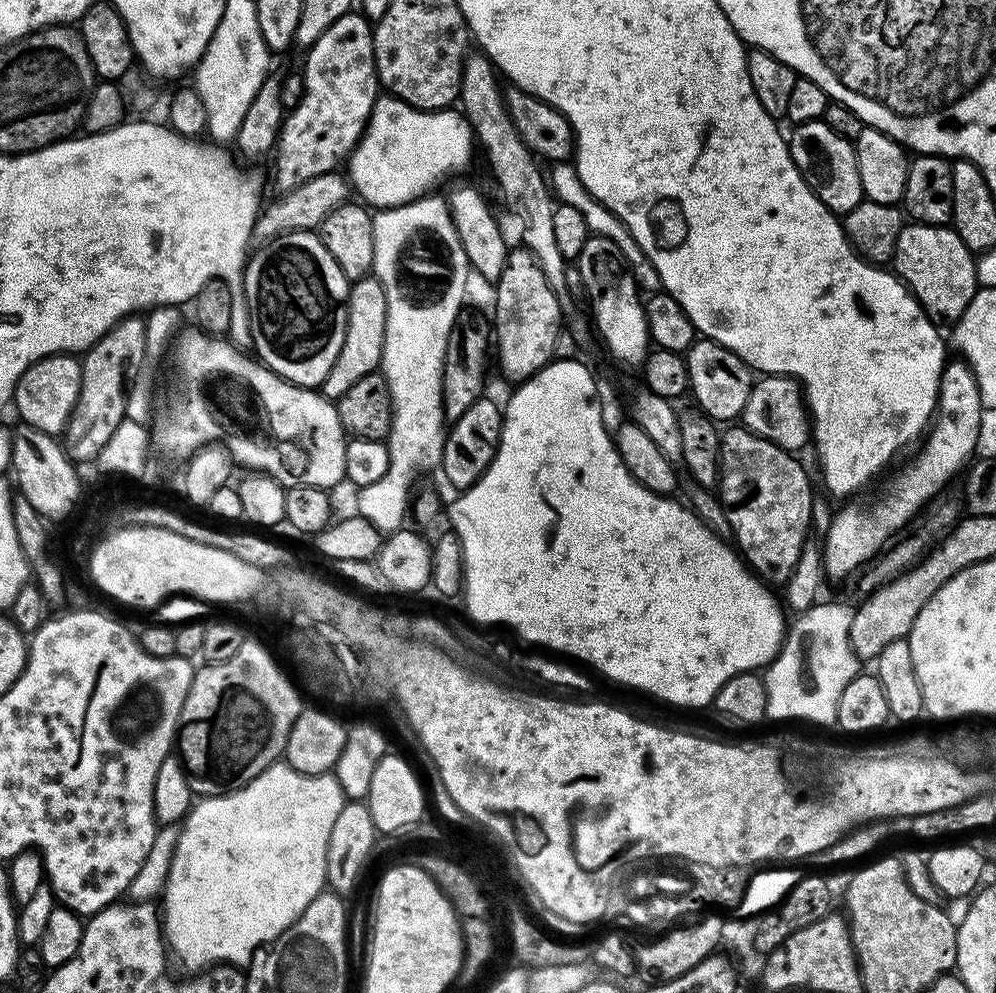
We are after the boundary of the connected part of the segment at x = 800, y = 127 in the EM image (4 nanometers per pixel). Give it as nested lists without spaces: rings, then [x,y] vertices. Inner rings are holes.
[[[823,119],[808,120],[795,125],[796,133],[790,136],[792,161],[804,175],[804,181],[810,185],[813,194],[827,206],[831,212],[845,214],[854,210],[865,199],[862,190],[862,178],[858,174],[858,162],[853,141],[826,123]]]

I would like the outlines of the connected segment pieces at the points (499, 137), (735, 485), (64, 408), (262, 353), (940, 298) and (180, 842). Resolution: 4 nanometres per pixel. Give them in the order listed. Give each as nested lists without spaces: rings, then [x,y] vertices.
[[[472,54],[465,59],[464,69],[460,75],[459,103],[464,103],[463,115],[470,121],[475,135],[484,143],[488,151],[488,162],[492,166],[492,176],[498,187],[504,191],[512,208],[524,219],[523,247],[527,248],[538,262],[542,274],[546,274],[546,282],[554,290],[560,301],[560,311],[566,321],[566,328],[573,333],[577,349],[584,350],[592,344],[593,333],[590,331],[590,320],[580,313],[580,308],[568,296],[568,272],[562,250],[558,250],[558,242],[554,238],[554,210],[556,204],[552,200],[552,192],[540,173],[537,157],[520,141],[519,134],[512,127],[506,111],[506,100],[500,96],[500,84],[496,81],[498,69],[487,56]]]
[[[743,426],[732,428],[729,432],[725,431],[720,438],[720,483],[718,485],[718,493],[720,492],[720,500],[724,503],[724,516],[728,519],[728,524],[732,527],[732,536],[735,547],[746,557],[748,567],[760,577],[761,580],[769,585],[784,586],[794,574],[795,567],[798,565],[799,555],[802,554],[803,546],[810,540],[808,527],[812,524],[812,484],[808,481],[808,472],[804,469],[805,465],[793,453],[788,452],[784,448],[779,448],[774,442],[770,442],[761,436],[755,436],[750,429]]]
[[[57,354],[55,356],[44,356],[38,362],[31,364],[16,384],[14,397],[14,408],[20,411],[20,416],[29,428],[36,428],[48,436],[59,437],[65,431],[68,420],[75,409],[76,399],[79,398],[81,361],[72,354]]]
[[[289,230],[273,235],[271,239],[257,252],[255,249],[244,266],[242,291],[244,304],[248,307],[248,328],[252,331],[255,355],[283,380],[316,390],[323,385],[326,374],[330,374],[330,366],[334,366],[338,350],[342,350],[342,338],[346,338],[350,281],[315,231]]]
[[[919,222],[905,223],[897,238],[895,262],[895,275],[911,290],[933,321],[959,320],[978,290],[976,256],[951,226]]]
[[[287,762],[270,765],[258,778],[225,796],[197,799],[179,829],[168,881],[164,884],[162,927],[167,947],[174,956],[176,951],[186,967],[196,968],[192,970],[204,970],[219,963],[251,964],[253,956],[277,940],[300,919],[306,906],[325,891],[327,843],[345,803],[335,775],[311,776],[300,773]]]

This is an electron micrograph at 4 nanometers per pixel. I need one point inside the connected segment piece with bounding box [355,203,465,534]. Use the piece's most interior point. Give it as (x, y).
(414, 347)

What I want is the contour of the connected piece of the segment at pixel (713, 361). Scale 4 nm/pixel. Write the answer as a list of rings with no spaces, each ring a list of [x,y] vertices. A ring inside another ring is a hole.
[[[697,339],[686,353],[688,365],[688,388],[696,399],[695,407],[707,414],[711,420],[723,422],[743,417],[746,398],[754,383],[753,369],[738,354],[716,340]]]

